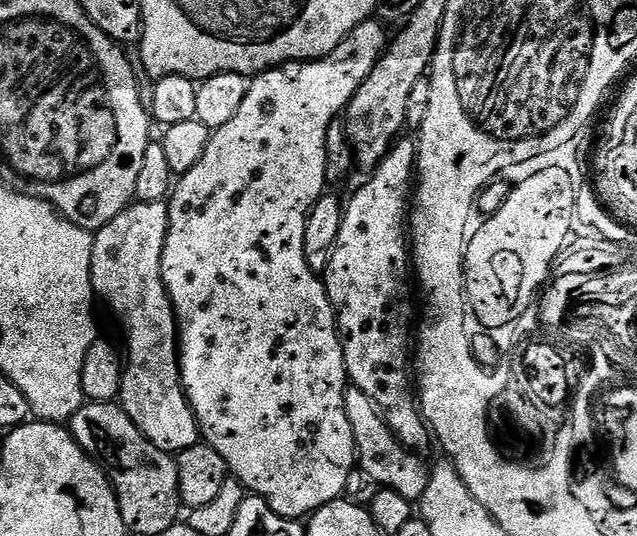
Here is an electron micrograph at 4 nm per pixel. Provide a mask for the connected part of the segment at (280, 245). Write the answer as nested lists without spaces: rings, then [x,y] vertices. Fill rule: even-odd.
[[[377,20],[360,23],[332,51],[317,60],[291,60],[271,69],[263,70],[250,82],[248,92],[240,103],[236,116],[219,130],[211,133],[204,156],[188,173],[173,183],[168,199],[168,236],[162,253],[162,279],[174,305],[174,317],[178,320],[178,371],[182,373],[182,389],[190,401],[192,412],[198,421],[198,432],[203,443],[216,450],[224,458],[227,471],[237,478],[251,495],[266,499],[268,508],[282,518],[302,520],[320,508],[339,501],[350,482],[350,473],[356,470],[356,447],[352,424],[345,411],[345,394],[348,387],[342,341],[338,335],[338,317],[326,291],[325,281],[308,264],[304,252],[304,228],[306,218],[322,197],[328,183],[325,178],[325,137],[332,122],[345,111],[354,94],[368,80],[372,68],[382,57],[388,45],[387,27]]]

